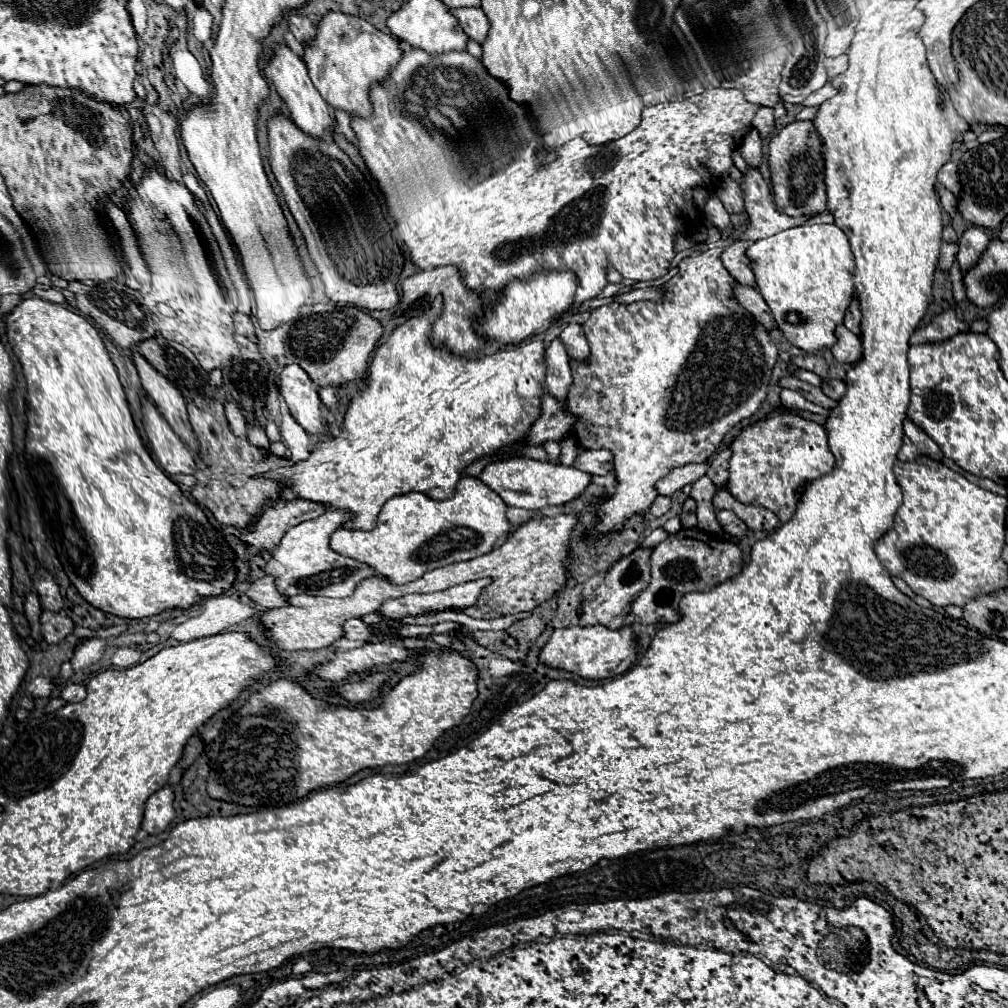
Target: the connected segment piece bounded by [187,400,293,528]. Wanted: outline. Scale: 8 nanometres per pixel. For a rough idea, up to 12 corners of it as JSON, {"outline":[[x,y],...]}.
{"outline":[[223,404],[187,410],[201,452],[193,496],[245,528],[293,462],[237,438]]}

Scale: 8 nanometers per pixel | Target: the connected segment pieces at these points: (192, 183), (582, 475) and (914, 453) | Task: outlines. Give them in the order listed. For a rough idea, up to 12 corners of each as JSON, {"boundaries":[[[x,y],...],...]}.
{"boundaries":[[[183,174],[185,186],[193,194],[207,202],[203,186],[199,184],[193,174]],[[517,456],[479,476],[507,506],[577,498],[591,474]],[[905,436],[897,458],[901,462],[919,456],[915,444]]]}

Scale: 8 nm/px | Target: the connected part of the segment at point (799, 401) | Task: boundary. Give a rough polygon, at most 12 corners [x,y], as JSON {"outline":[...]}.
{"outline":[[782,388],[781,404],[825,418],[828,410],[809,402],[799,392]]}

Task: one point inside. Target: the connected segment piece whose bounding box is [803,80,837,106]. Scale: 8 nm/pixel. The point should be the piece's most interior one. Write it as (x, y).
(827, 91)

